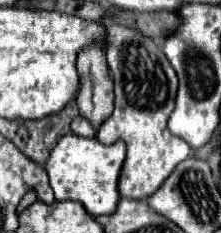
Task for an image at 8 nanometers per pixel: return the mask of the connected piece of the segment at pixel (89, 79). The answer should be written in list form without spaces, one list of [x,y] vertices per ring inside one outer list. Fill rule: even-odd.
[[[99,45],[85,47],[79,53],[79,77],[83,83],[75,99],[79,113],[99,129],[113,113],[113,81],[107,73],[105,53]]]

